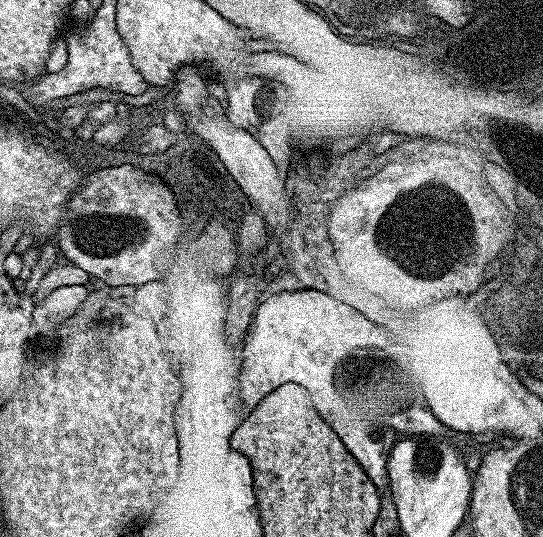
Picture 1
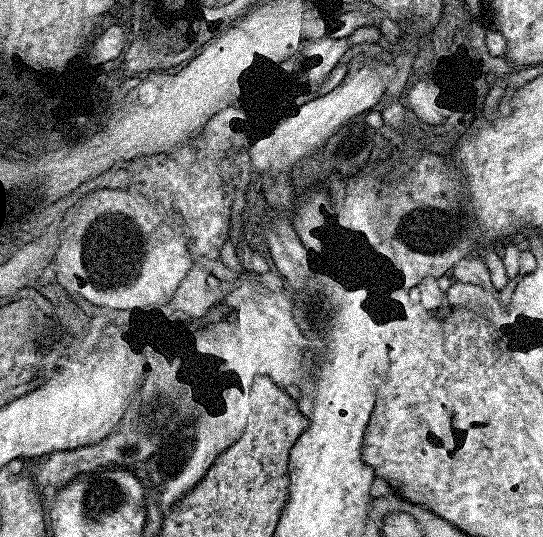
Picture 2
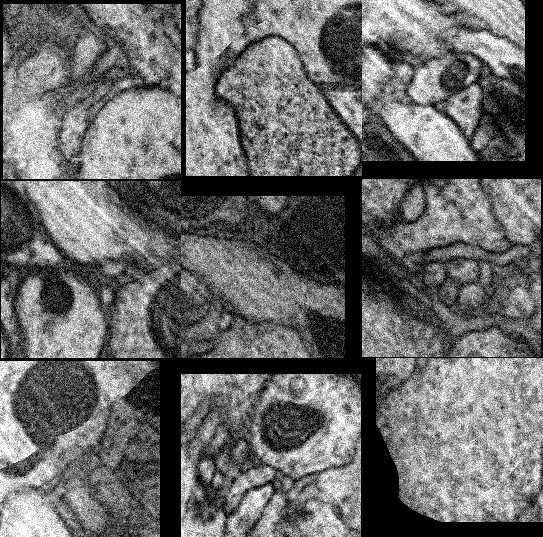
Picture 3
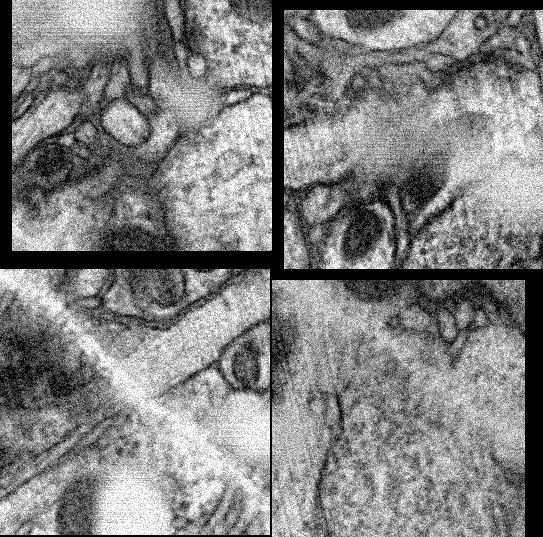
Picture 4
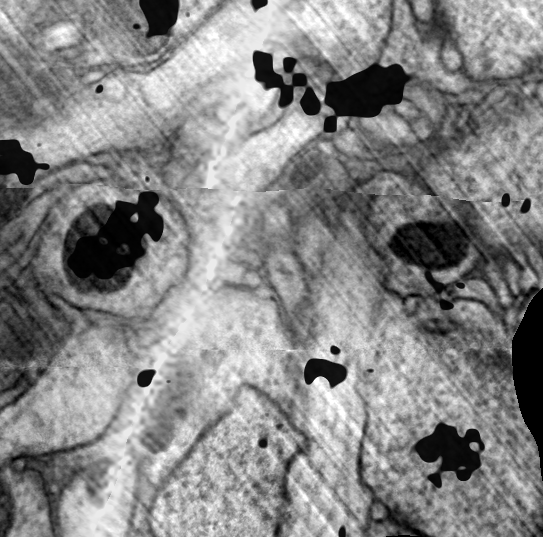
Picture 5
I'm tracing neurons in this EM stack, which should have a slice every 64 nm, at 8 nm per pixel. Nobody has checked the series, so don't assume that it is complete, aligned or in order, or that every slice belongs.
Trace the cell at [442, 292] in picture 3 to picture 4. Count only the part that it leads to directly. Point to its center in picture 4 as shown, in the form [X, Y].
[164, 125]

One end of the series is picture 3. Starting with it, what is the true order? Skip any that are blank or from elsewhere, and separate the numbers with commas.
3, 1, 5, 2, 4

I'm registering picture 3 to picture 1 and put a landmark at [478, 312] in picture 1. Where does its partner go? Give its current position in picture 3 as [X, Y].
[53, 507]

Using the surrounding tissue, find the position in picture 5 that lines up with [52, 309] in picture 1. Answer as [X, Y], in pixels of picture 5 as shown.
[485, 325]

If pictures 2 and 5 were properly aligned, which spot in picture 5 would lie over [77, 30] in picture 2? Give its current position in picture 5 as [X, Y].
[32, 10]

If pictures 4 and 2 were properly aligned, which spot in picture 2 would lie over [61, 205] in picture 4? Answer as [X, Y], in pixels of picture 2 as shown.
[359, 191]

